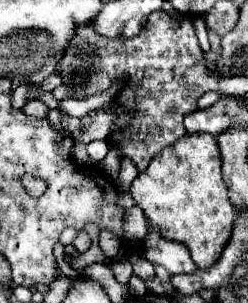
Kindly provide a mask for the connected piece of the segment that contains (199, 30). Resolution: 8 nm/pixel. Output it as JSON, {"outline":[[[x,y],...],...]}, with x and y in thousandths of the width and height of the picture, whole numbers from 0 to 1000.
{"outline":[[[778,56],[774,59],[778,86],[786,89],[786,106],[802,135],[802,152],[819,172],[847,162],[847,142],[835,112],[835,89],[827,69],[815,56]]]}

